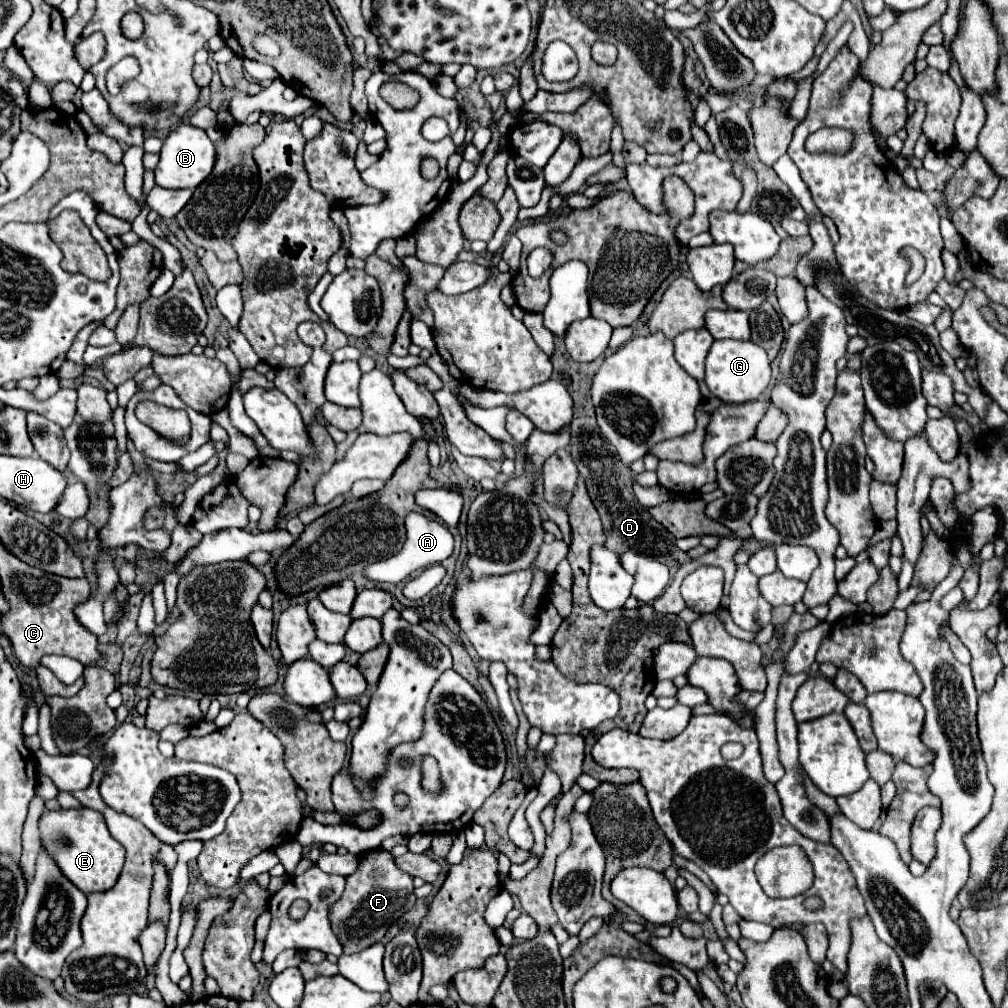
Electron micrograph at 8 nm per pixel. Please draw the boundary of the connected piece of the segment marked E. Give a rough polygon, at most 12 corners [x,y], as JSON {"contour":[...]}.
{"contour":[[47,812],[43,848],[79,890],[115,886],[125,848],[101,812]]}

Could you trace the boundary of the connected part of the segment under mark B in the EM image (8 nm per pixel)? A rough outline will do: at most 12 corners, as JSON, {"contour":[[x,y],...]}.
{"contour":[[179,124],[161,148],[155,182],[197,188],[217,152],[205,130]]}

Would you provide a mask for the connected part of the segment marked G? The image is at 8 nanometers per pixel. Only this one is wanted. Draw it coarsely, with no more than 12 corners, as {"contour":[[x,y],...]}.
{"contour":[[715,340],[705,382],[727,404],[755,400],[771,380],[751,340]]}

